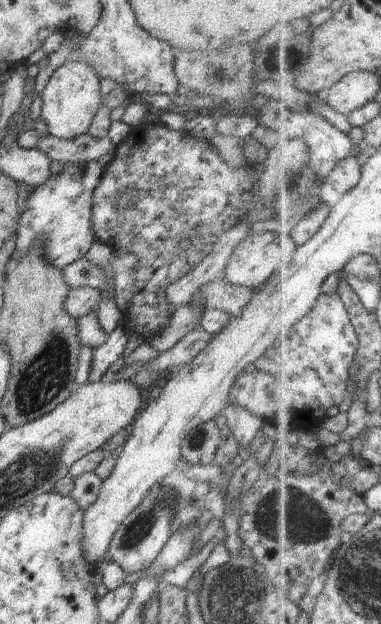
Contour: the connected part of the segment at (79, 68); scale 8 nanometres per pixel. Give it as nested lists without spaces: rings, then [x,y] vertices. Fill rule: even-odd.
[[[76,56],[67,58],[64,63],[49,76],[49,81],[41,92],[41,116],[43,120],[45,120],[48,126],[48,132],[51,136],[71,140],[88,132],[93,122],[93,117],[102,104],[103,96],[99,94],[99,81],[99,77],[93,72],[93,68],[91,68],[89,64],[85,64],[85,62],[79,62]]]

